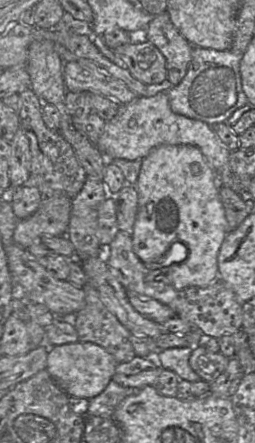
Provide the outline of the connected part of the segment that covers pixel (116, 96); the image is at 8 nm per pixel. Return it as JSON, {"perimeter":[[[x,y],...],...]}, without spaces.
{"perimeter":[[[77,59],[65,63],[63,78],[68,92],[99,94],[120,105],[130,103],[137,97],[123,82],[113,78],[107,72],[100,72],[88,60]]]}

